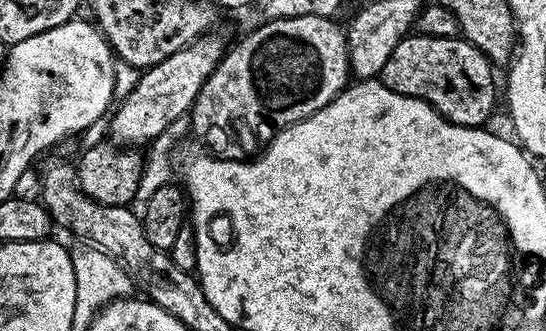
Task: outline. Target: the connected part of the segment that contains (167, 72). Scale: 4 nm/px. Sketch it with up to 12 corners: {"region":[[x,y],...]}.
{"region":[[204,35],[140,72],[112,142],[146,146],[190,114],[225,52]]}

